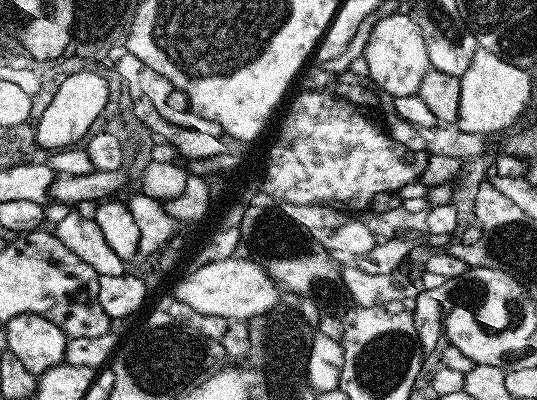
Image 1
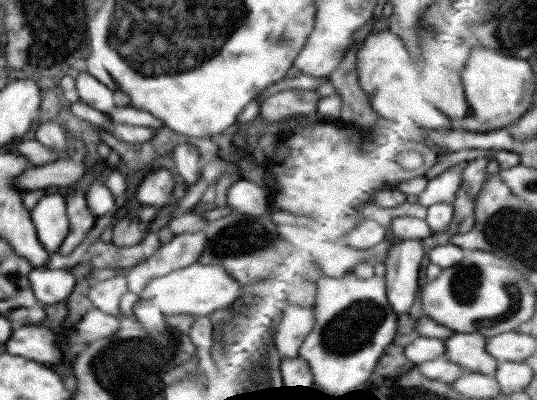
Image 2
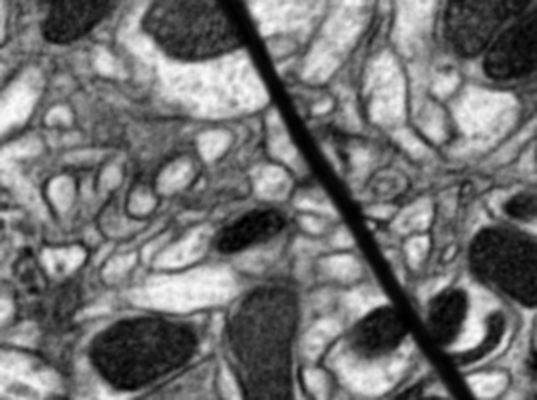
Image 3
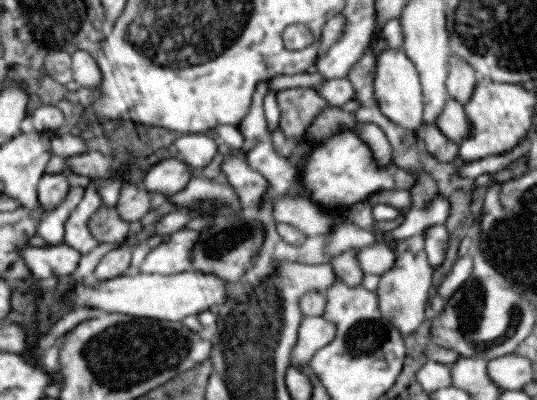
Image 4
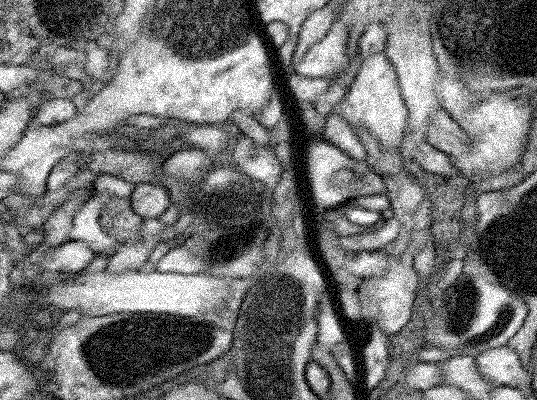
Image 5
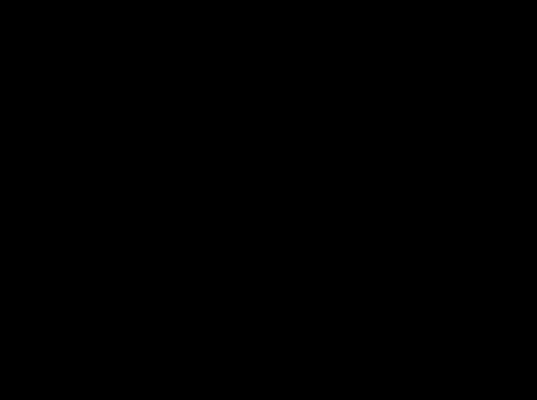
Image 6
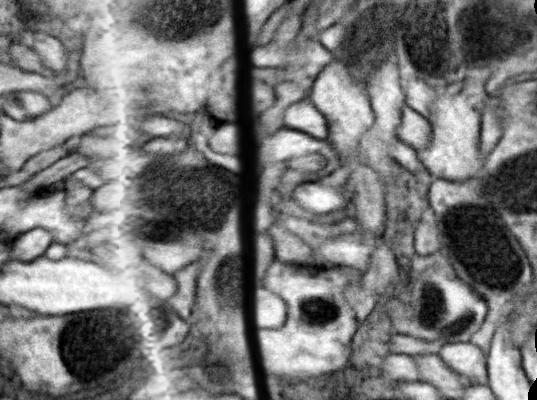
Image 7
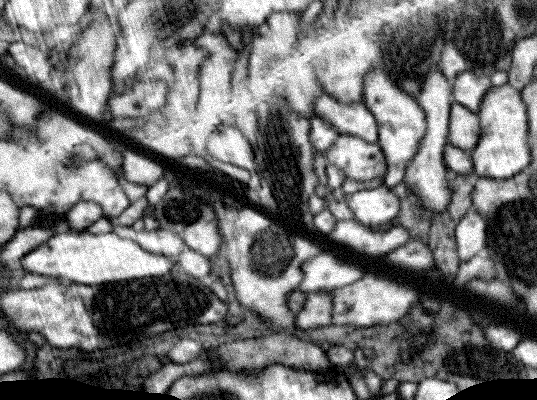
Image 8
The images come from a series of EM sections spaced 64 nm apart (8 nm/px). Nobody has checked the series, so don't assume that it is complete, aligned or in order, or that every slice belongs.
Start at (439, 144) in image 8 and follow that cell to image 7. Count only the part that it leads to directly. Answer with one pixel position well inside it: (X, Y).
(385, 87)

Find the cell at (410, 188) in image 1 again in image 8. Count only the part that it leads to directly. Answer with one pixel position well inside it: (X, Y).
(401, 124)

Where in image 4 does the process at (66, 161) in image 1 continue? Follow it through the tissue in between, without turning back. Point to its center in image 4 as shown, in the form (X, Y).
(61, 145)

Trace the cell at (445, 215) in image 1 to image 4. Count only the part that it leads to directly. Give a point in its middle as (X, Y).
(436, 237)

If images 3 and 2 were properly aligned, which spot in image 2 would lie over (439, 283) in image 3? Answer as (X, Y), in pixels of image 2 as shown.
(458, 253)

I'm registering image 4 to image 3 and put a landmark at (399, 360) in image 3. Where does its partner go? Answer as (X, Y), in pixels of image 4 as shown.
(378, 372)

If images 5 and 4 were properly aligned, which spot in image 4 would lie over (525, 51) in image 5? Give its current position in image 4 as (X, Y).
(536, 47)

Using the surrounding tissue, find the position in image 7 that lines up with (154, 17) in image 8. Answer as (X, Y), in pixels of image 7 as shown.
(164, 12)

